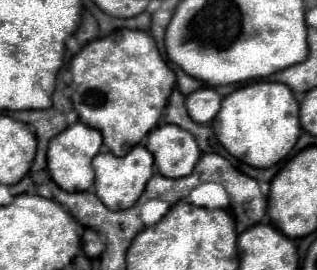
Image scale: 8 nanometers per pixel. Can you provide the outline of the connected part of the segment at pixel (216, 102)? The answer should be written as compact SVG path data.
M203 87L187 95L185 105L195 123L211 123L221 107L221 95L211 87Z

